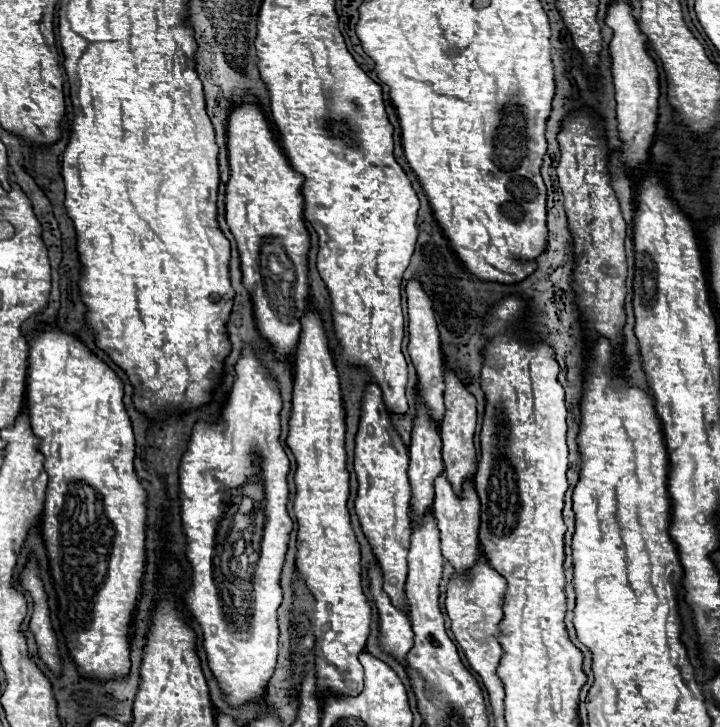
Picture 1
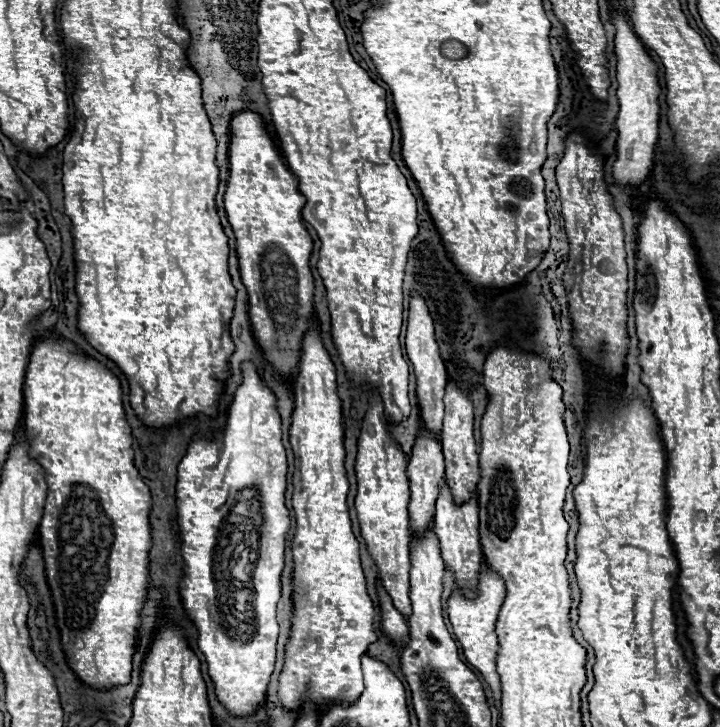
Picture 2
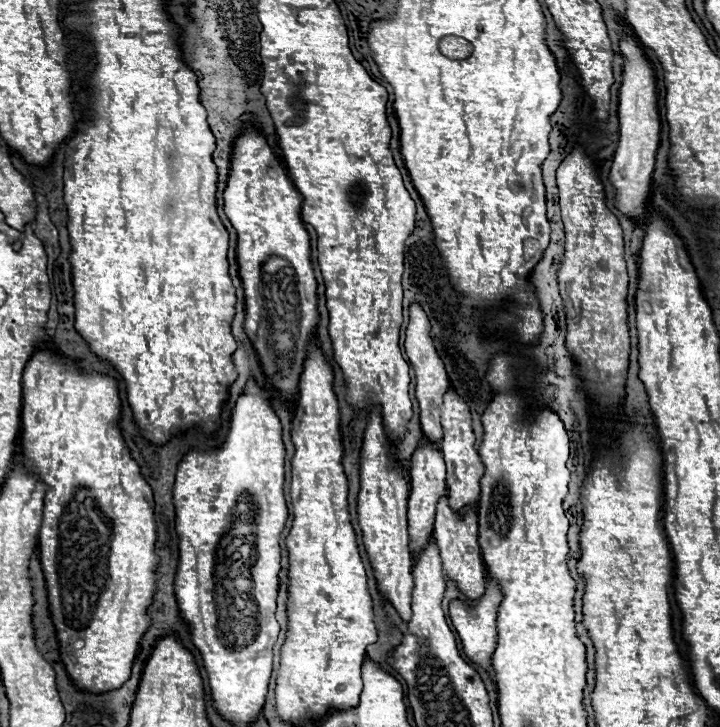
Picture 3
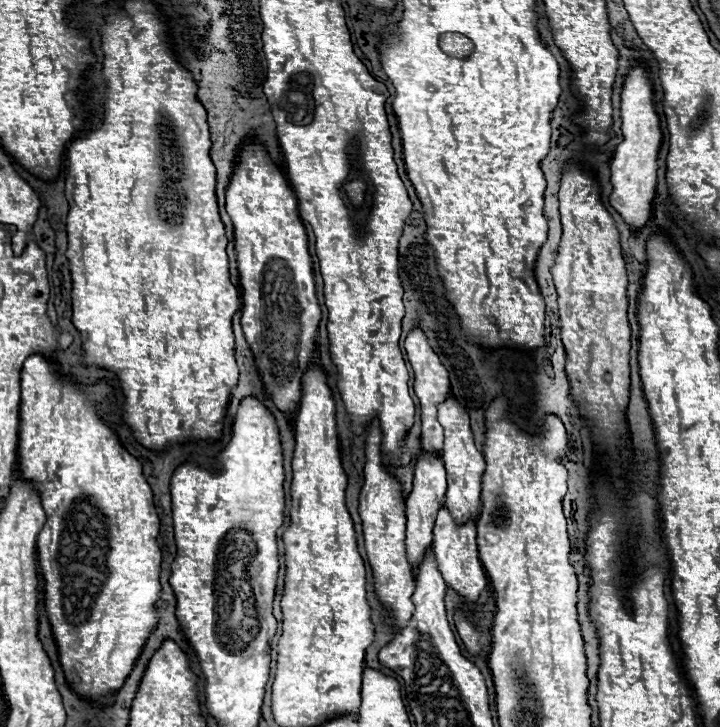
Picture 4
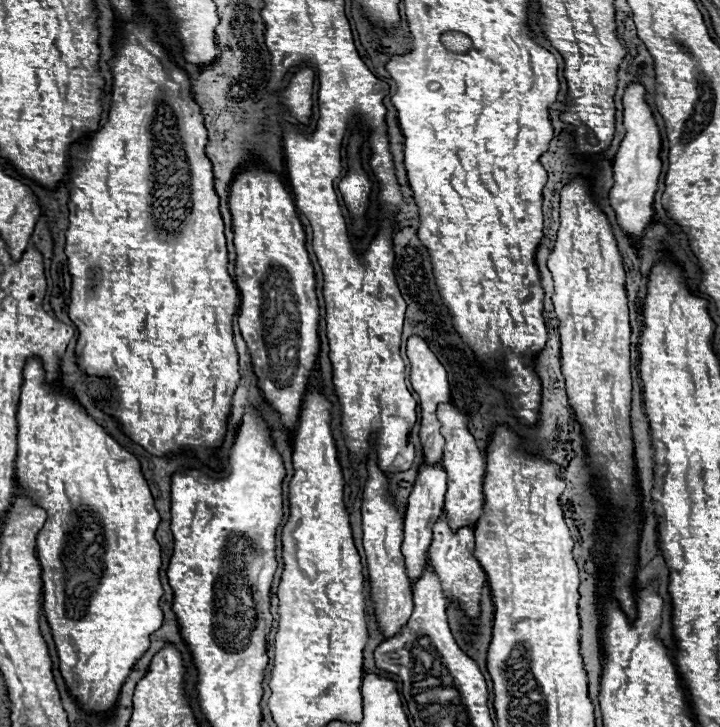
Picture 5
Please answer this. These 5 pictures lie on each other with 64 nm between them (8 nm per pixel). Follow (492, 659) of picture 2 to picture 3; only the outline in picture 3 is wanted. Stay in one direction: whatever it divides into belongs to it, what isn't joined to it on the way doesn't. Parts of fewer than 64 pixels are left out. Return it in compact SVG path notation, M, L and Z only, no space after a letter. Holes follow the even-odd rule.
M490 578L486 580L486 592L476 606L470 606L470 604L460 602L460 600L450 602L450 618L452 618L452 624L454 624L460 640L462 640L466 656L472 662L476 662L478 666L482 666L490 674L492 680L494 680L492 654L494 654L494 648L496 648L496 612L498 612L500 602L502 602L502 592L498 590L498 582L494 582Z

